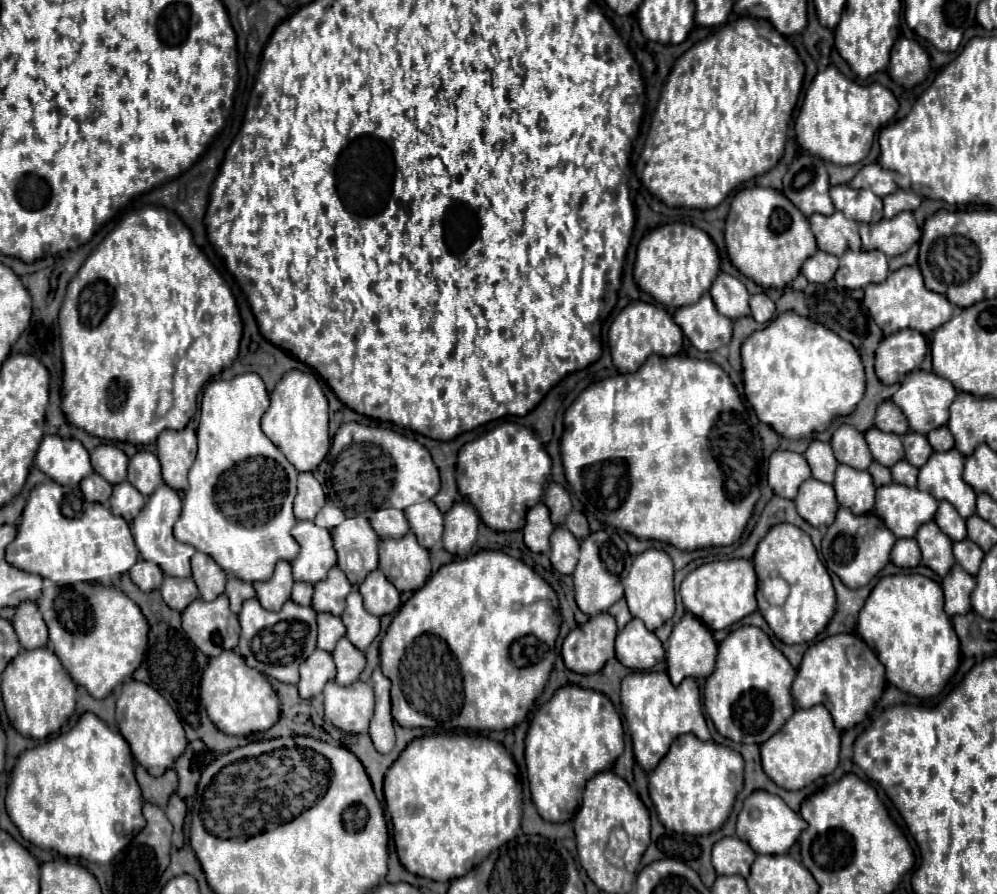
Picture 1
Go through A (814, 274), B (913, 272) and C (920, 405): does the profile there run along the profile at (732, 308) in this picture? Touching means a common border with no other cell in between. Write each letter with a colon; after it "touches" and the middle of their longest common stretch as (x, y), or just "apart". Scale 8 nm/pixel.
A: apart
B: apart
C: apart

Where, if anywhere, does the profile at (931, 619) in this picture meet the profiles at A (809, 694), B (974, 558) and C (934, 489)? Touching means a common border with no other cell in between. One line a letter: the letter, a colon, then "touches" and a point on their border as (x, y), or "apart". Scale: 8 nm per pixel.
A: touches (874, 653)
B: apart
C: apart

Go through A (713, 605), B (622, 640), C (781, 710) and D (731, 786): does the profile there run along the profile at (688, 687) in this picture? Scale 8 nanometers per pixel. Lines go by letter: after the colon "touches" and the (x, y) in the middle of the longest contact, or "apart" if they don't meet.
A: apart
B: touches (641, 670)
C: touches (701, 700)
D: touches (673, 741)

